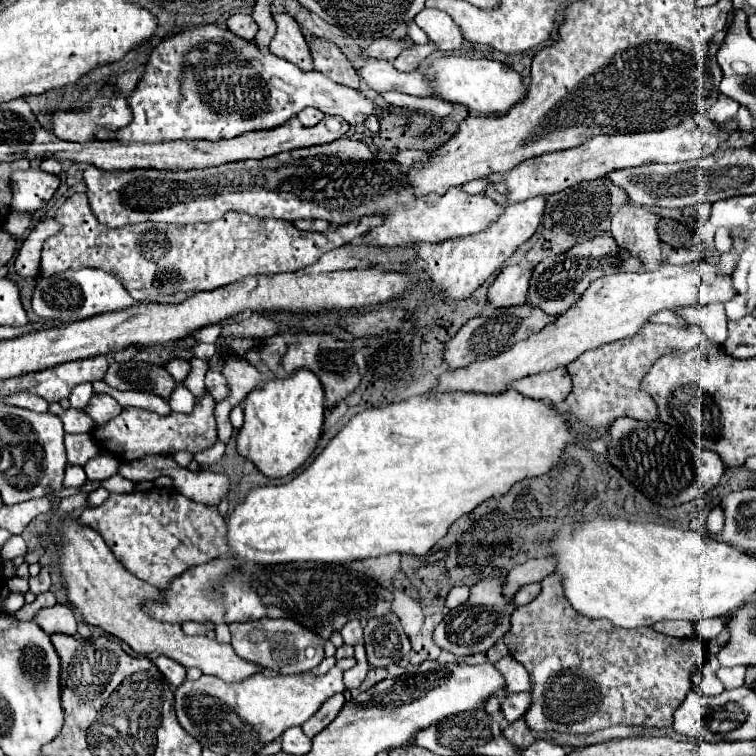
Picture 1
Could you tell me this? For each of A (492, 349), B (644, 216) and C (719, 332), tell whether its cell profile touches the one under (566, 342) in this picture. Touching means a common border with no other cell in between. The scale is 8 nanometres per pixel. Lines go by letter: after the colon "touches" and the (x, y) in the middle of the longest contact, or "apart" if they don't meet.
A: touches (505, 350)
B: touches (653, 270)
C: touches (698, 305)

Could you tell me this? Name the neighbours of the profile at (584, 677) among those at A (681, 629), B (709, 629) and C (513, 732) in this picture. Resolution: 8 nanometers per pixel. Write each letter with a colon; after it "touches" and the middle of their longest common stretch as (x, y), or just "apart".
A: touches (670, 635)
B: touches (700, 636)
C: touches (529, 726)

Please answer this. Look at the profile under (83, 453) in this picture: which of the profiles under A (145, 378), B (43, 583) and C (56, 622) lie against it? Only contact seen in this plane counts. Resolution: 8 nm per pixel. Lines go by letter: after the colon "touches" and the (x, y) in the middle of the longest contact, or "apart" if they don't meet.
A: apart
B: apart
C: apart

